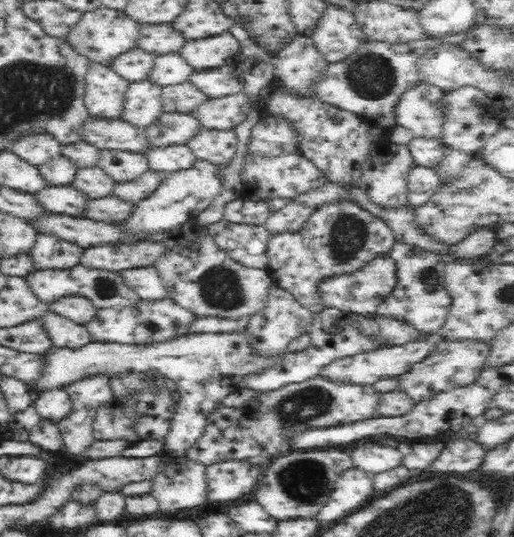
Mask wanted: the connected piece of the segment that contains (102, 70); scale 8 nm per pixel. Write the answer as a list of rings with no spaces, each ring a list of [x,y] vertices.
[[[91,61],[86,74],[86,108],[95,117],[120,119],[130,84],[109,64]]]

